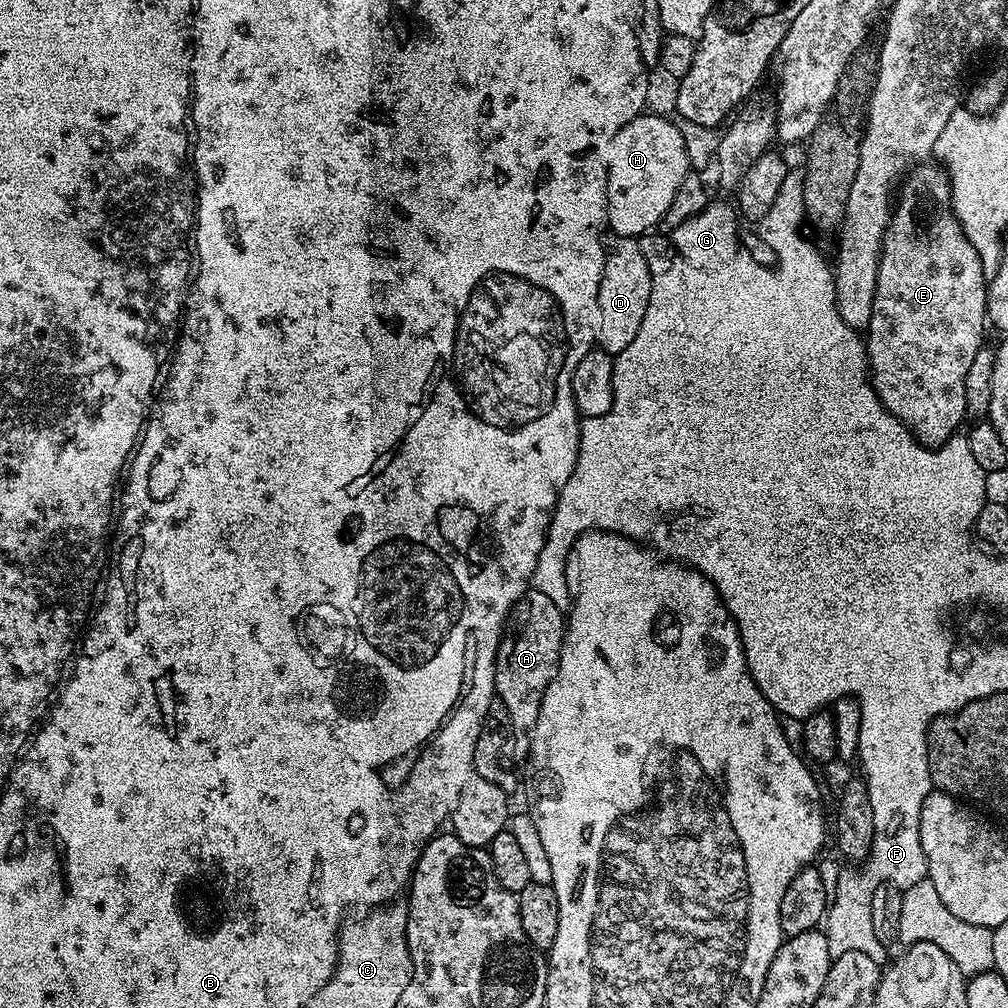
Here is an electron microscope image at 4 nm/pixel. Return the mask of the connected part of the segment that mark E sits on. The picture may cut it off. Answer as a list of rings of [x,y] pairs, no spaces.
[[[924,162],[921,168],[913,167],[907,173],[906,179],[899,185],[898,195],[894,200],[892,216],[888,220],[888,228],[884,231],[884,242],[880,246],[880,261],[878,262],[878,278],[874,290],[874,302],[872,303],[872,317],[866,329],[866,351],[868,354],[868,366],[871,369],[870,383],[878,394],[882,406],[894,418],[898,418],[912,432],[913,436],[921,444],[939,446],[945,444],[949,437],[957,435],[959,426],[968,416],[966,406],[966,374],[974,363],[974,357],[978,350],[985,347],[984,328],[988,319],[986,310],[986,298],[988,297],[988,280],[983,272],[982,262],[975,252],[974,246],[968,241],[963,232],[963,226],[952,208],[952,185],[950,177],[943,167],[932,162]]]

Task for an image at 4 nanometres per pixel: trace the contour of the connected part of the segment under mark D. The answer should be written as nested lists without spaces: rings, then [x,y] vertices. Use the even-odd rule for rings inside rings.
[[[615,234],[607,237],[602,282],[598,286],[598,318],[596,319],[596,344],[604,351],[615,354],[626,350],[626,346],[634,342],[634,334],[638,334],[638,326],[642,326],[642,318],[646,315],[646,302],[650,302],[652,278],[646,266],[646,258],[642,258],[642,250],[637,237]]]

